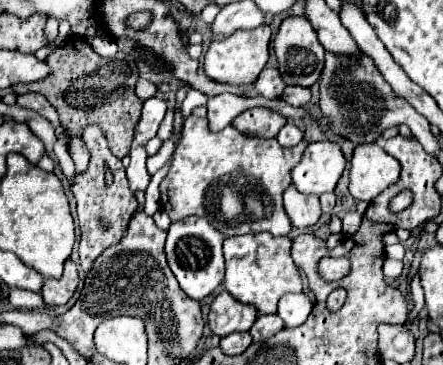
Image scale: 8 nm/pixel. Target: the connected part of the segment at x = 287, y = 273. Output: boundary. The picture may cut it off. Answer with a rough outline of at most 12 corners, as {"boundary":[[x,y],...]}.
{"boundary":[[225,239],[225,289],[259,313],[301,293],[291,239]]}

